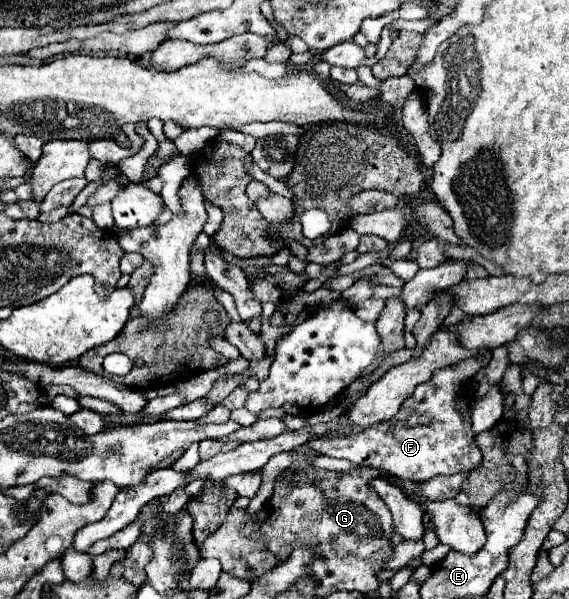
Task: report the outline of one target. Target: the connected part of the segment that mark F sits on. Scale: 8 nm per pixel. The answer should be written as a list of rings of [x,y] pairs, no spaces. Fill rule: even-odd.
[[[487,349],[477,357],[461,361],[459,365],[435,371],[433,377],[421,383],[415,389],[415,393],[401,405],[399,413],[393,417],[395,425],[391,421],[383,421],[379,425],[367,427],[361,435],[349,435],[349,439],[311,439],[309,445],[327,457],[347,459],[355,465],[377,467],[391,477],[413,483],[427,481],[435,475],[453,475],[469,471],[481,463],[481,451],[475,443],[475,431],[471,429],[469,413],[461,409],[459,399],[465,397],[467,377],[471,379],[473,385],[475,373],[483,369],[489,361],[491,361],[491,351]],[[411,413],[429,415],[431,423],[417,427],[401,427],[401,419],[407,419]]]

